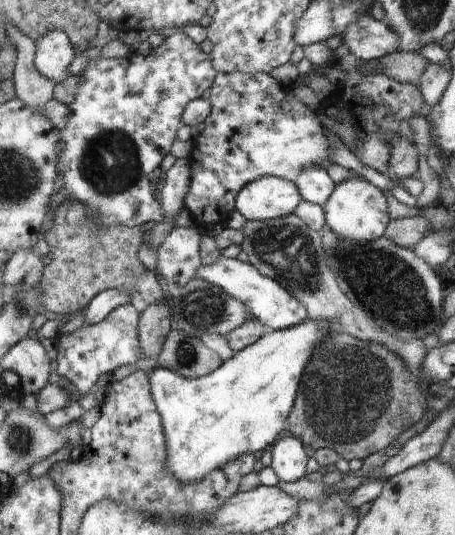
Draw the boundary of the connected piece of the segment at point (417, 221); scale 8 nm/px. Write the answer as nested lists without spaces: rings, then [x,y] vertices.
[[[415,215],[401,219],[390,220],[384,231],[384,238],[391,239],[396,246],[403,246],[405,249],[413,249],[428,233],[434,232],[429,220],[423,216]]]

